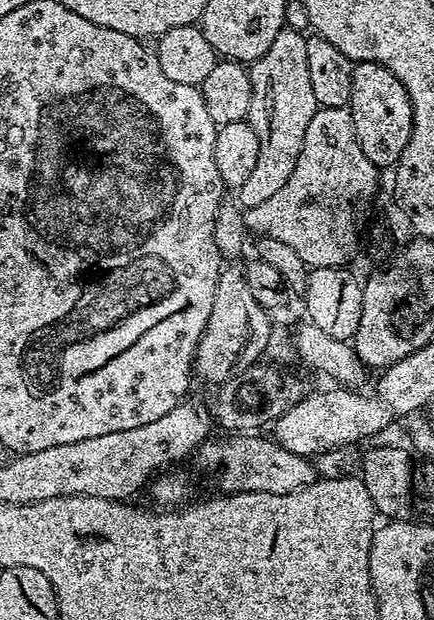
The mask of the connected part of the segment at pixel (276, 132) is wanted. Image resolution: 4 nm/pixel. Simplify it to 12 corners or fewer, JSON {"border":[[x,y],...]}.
{"border":[[285,26],[249,65],[260,144],[236,189],[268,202],[318,113],[307,37]]}

